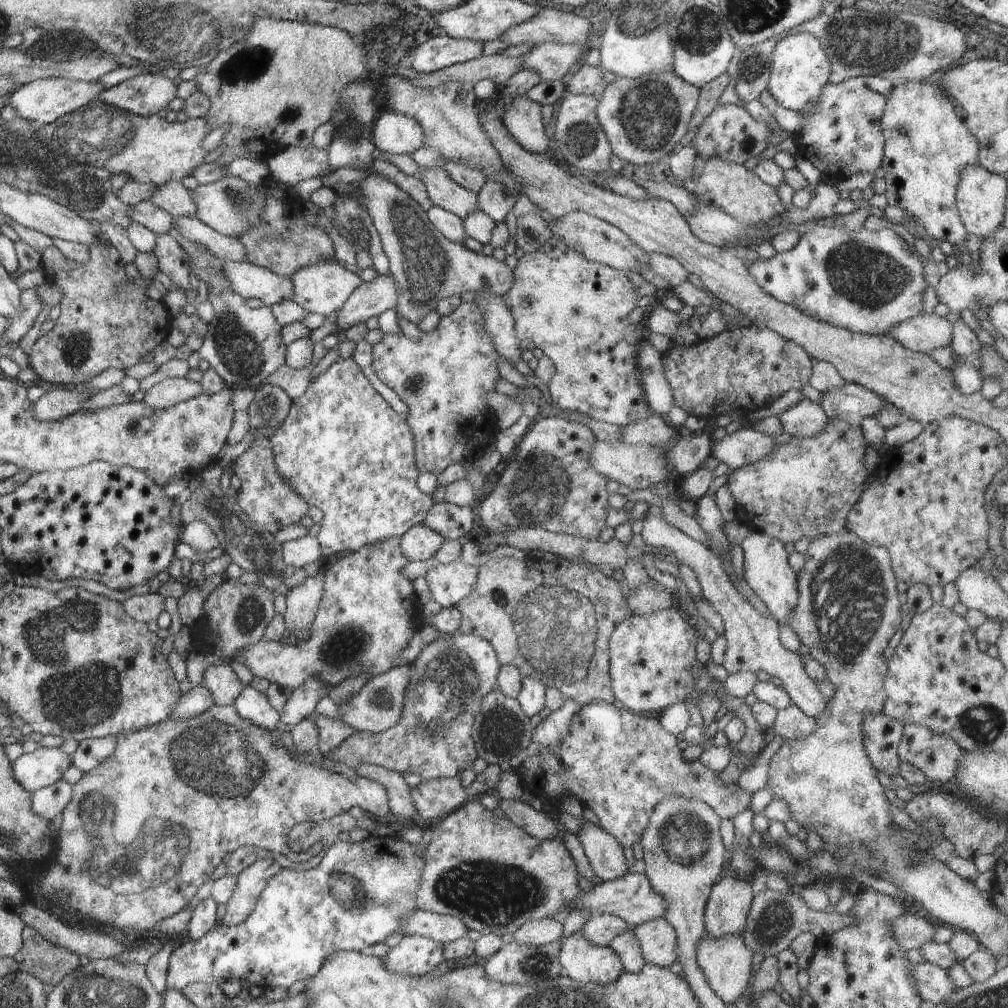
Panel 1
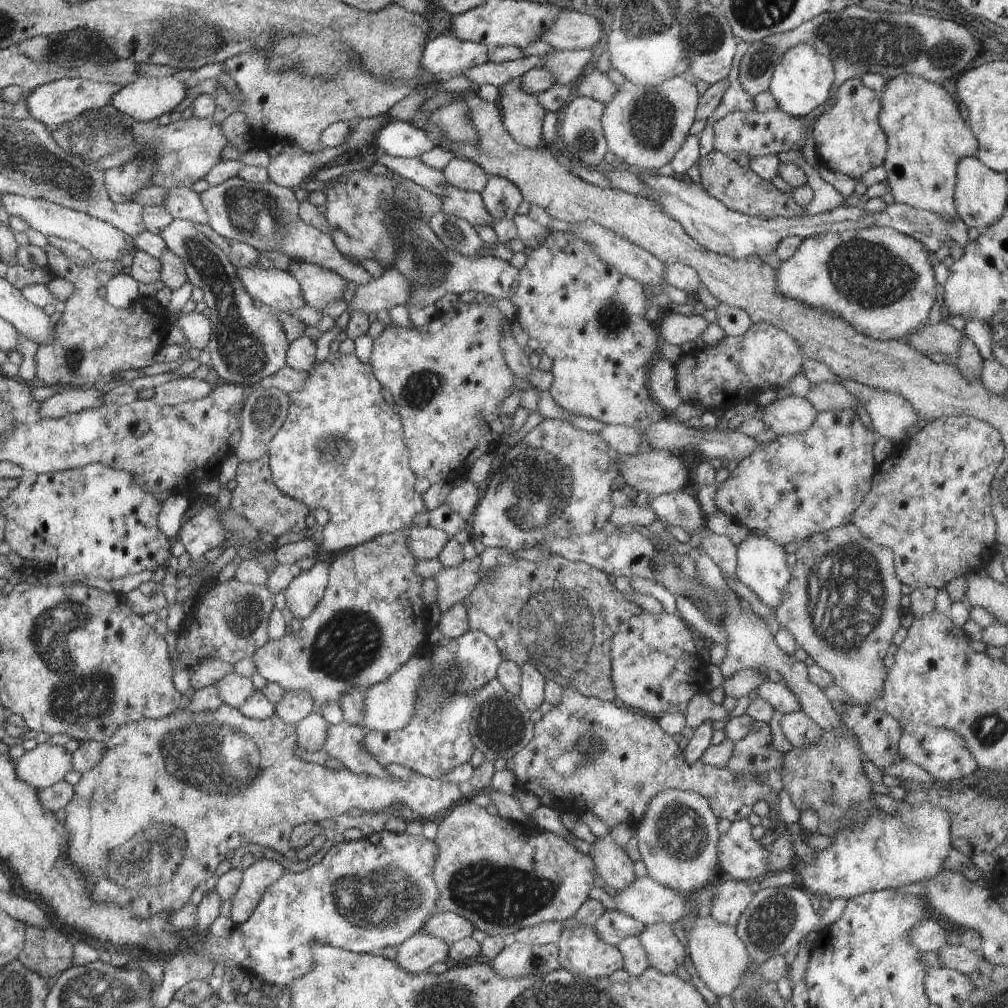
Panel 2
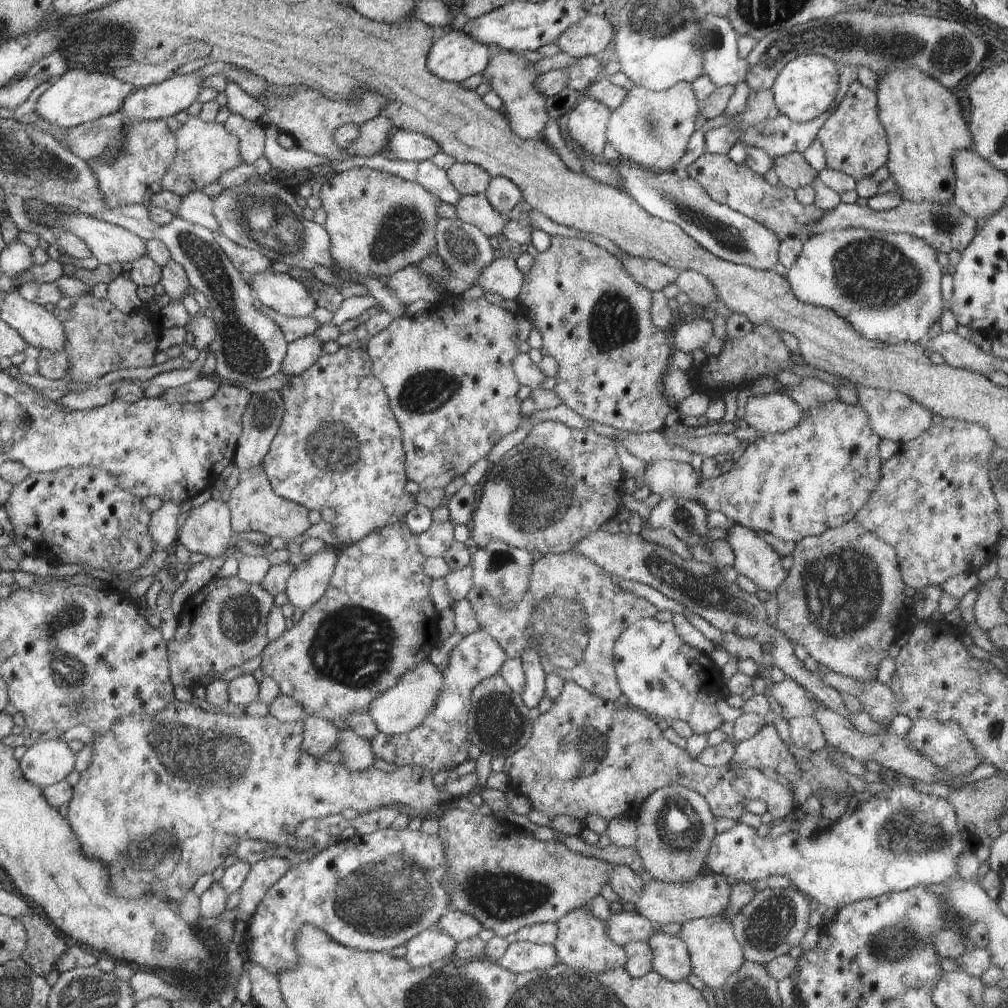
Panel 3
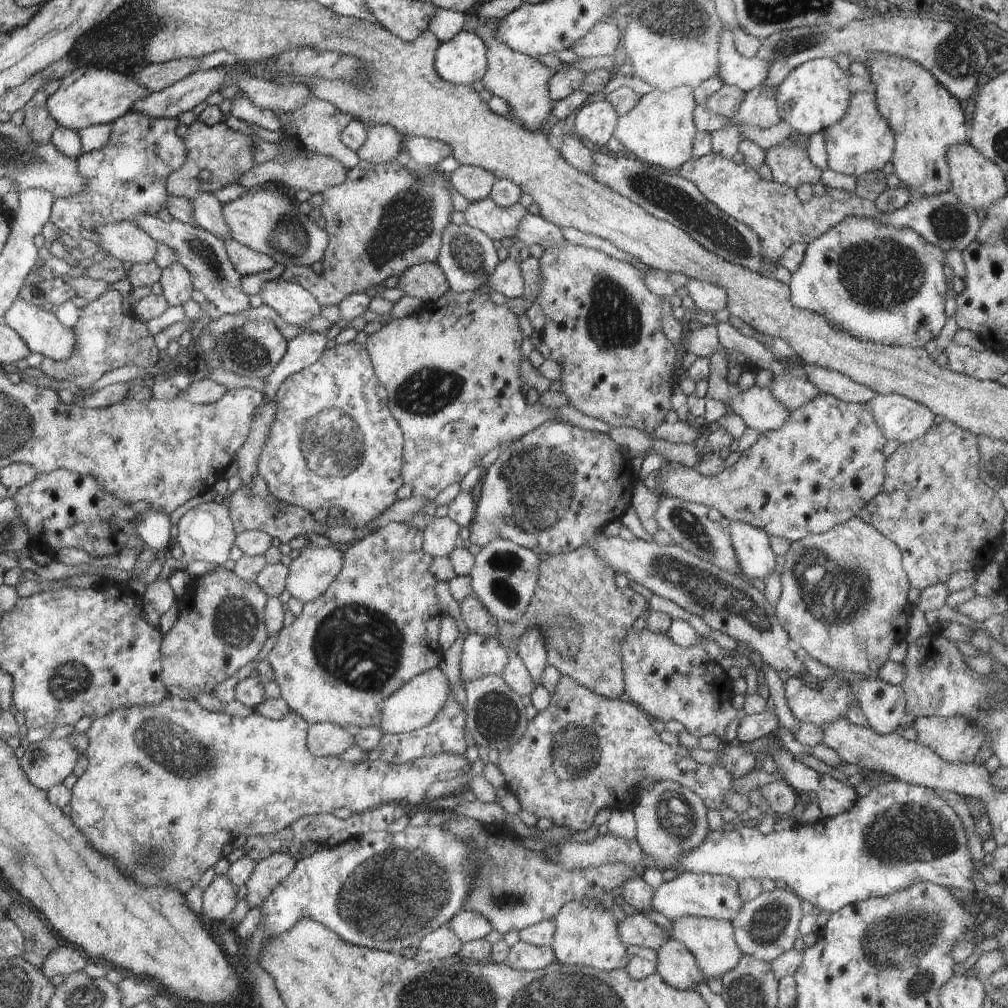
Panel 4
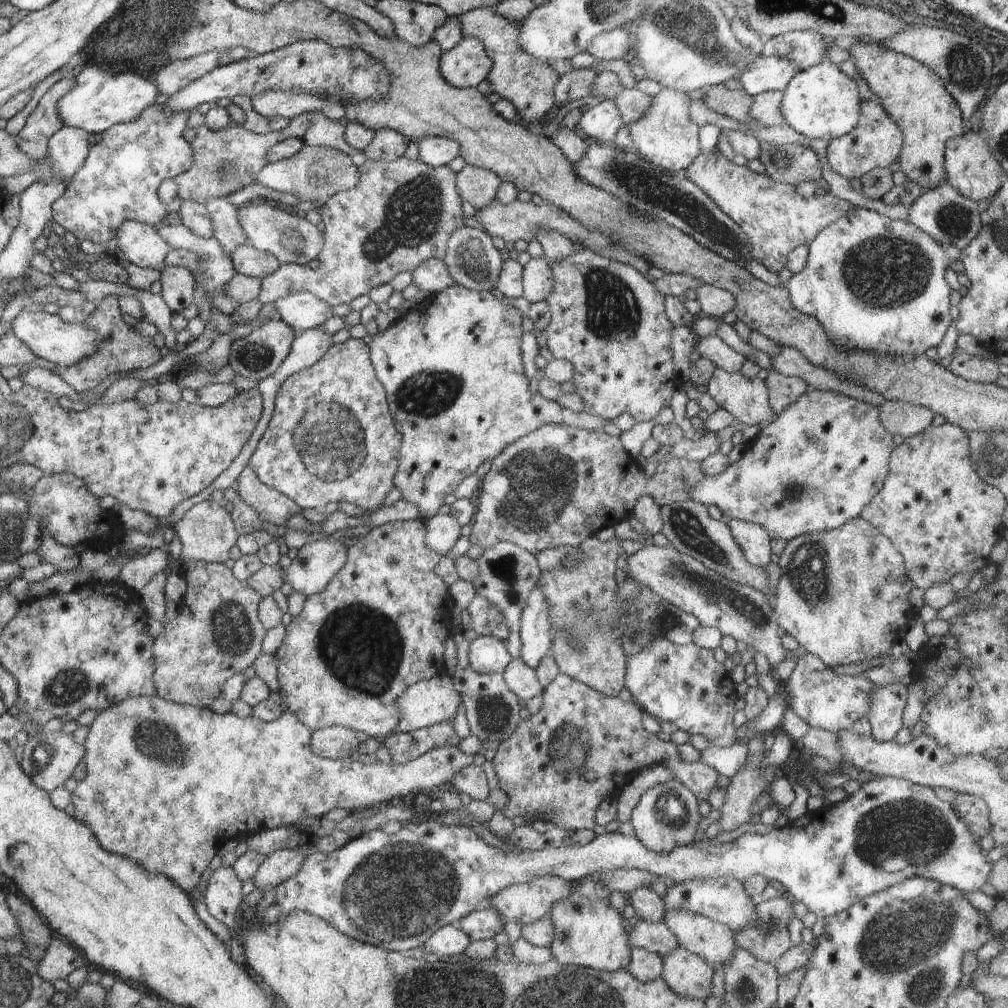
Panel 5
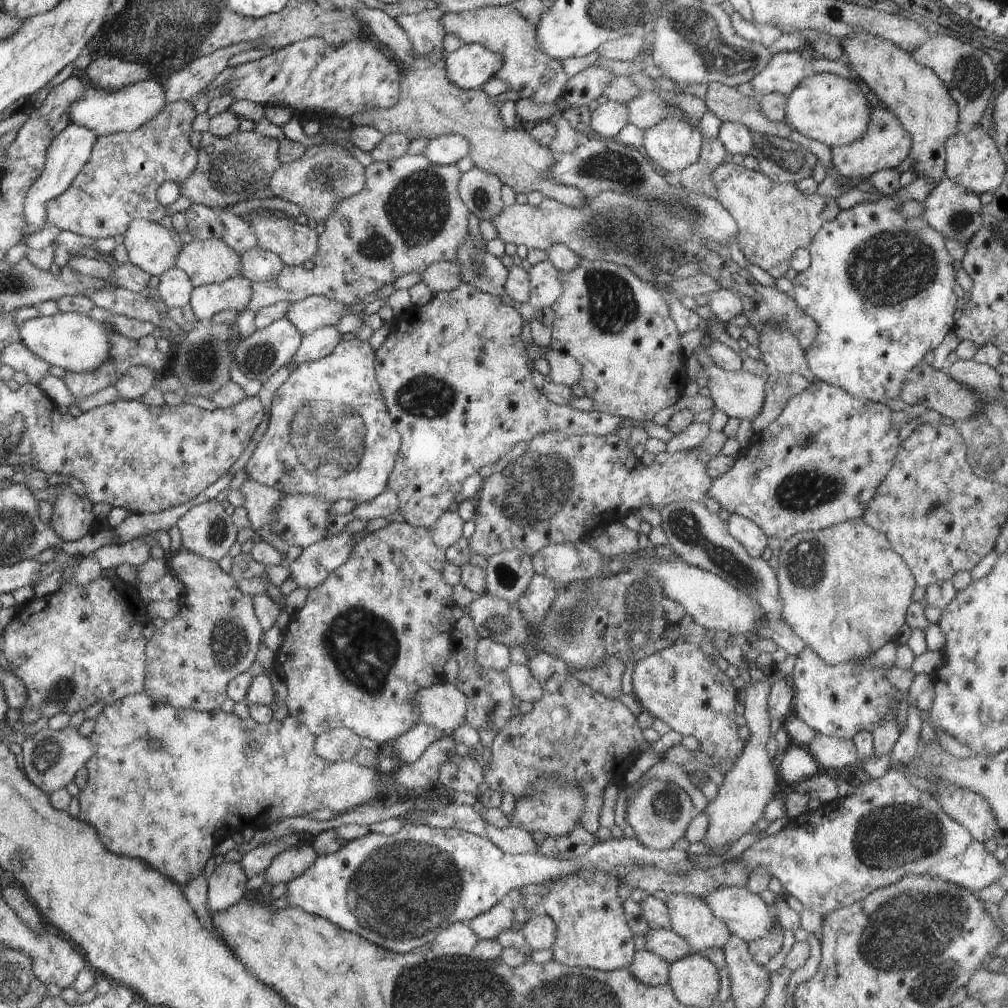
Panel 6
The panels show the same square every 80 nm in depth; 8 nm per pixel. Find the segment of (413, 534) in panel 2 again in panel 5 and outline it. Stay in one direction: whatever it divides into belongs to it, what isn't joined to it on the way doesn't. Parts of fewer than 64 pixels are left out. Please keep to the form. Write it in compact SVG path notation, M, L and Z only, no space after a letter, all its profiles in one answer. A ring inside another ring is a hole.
M438 513L428 520L426 527L427 545L441 557L448 557L452 547L461 537L462 525L450 513Z

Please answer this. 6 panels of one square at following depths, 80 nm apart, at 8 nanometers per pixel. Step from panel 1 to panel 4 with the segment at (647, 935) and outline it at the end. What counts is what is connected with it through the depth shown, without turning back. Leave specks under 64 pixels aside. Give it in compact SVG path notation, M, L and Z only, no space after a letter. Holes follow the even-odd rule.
M669 938L657 952L657 973L672 988L685 991L696 991L696 986L700 982L706 981L704 973L701 973L700 967L694 958L694 955L681 943Z

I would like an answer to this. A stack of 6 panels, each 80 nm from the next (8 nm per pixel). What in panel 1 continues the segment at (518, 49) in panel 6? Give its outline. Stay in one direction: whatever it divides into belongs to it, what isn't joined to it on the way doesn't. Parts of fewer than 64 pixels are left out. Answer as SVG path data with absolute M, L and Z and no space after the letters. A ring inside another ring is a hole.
M526 95L519 97L504 96L499 102L504 102L505 111L501 121L511 137L528 152L544 153L548 148L549 138L546 136L545 125L542 123L541 105L526 98Z

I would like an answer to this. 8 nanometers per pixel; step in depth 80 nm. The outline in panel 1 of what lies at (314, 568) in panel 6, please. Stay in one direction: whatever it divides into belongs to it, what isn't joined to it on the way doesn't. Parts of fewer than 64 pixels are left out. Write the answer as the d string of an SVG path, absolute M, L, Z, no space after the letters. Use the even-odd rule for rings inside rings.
M322 573L306 577L285 596L287 609L283 615L288 634L293 630L308 630L313 623L323 595Z

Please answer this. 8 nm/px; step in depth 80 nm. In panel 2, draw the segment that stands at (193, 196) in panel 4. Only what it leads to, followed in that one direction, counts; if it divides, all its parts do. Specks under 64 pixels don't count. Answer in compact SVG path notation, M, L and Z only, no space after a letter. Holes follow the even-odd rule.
M110 105L97 111L88 111L72 122L54 128L52 136L61 147L66 148L66 152L103 172L130 161L133 155L139 157L148 145L158 145L157 171L152 177L152 184L169 191L192 187L198 180L205 179L216 163L224 161L222 152L230 142L221 127L212 119L199 119L194 116L165 126L158 124L157 120L138 123Z

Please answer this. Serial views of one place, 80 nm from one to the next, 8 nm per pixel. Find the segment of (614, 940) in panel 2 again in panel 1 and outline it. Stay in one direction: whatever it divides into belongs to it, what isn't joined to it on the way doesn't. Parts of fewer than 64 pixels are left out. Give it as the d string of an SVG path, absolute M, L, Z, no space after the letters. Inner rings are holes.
M598 913L592 915L580 931L592 944L608 947L618 935L627 931L633 932L634 927L632 923L626 922L615 914Z

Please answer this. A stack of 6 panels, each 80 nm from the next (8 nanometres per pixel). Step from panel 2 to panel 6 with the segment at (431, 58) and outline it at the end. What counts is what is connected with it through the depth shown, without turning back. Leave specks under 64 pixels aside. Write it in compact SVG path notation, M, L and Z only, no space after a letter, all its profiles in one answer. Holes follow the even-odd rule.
M478 43L463 44L456 52L445 54L445 69L450 82L459 89L479 89L501 69L501 54Z

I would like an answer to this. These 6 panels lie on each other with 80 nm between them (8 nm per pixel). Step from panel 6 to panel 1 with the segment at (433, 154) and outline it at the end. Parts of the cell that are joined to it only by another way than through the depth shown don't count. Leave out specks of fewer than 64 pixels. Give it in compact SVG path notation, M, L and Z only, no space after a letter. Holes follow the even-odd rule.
M382 107L373 124L375 148L390 154L409 154L424 147L424 131L416 119Z

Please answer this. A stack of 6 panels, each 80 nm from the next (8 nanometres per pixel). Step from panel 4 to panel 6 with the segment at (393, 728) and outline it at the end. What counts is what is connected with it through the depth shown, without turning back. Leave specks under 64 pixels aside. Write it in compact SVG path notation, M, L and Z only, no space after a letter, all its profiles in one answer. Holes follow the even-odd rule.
M444 681L419 690L414 698L413 703L420 711L422 723L436 727L448 735L466 724L469 702L455 684Z

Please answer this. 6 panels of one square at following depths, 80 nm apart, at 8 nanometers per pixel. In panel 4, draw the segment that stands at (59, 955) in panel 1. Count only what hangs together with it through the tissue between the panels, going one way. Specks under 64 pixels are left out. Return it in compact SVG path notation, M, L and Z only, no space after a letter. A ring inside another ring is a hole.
M13 902L7 916L9 922L15 922L22 931L25 949L21 957L40 969L46 957L58 946L56 938L28 904Z

